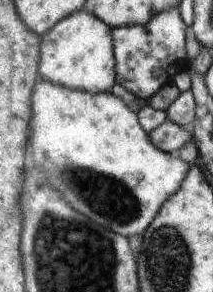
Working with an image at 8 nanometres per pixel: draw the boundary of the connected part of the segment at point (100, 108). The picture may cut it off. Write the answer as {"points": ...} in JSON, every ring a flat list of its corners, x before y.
{"points":[[39,78,33,94,32,126,30,148,33,162,47,176,49,184,55,186,55,190,61,192,77,212,125,238,141,237,155,220,161,206,184,184,192,165,175,154,159,150,149,140,149,132,141,126,139,114,131,111,121,98,111,92,91,94,69,90]]}

